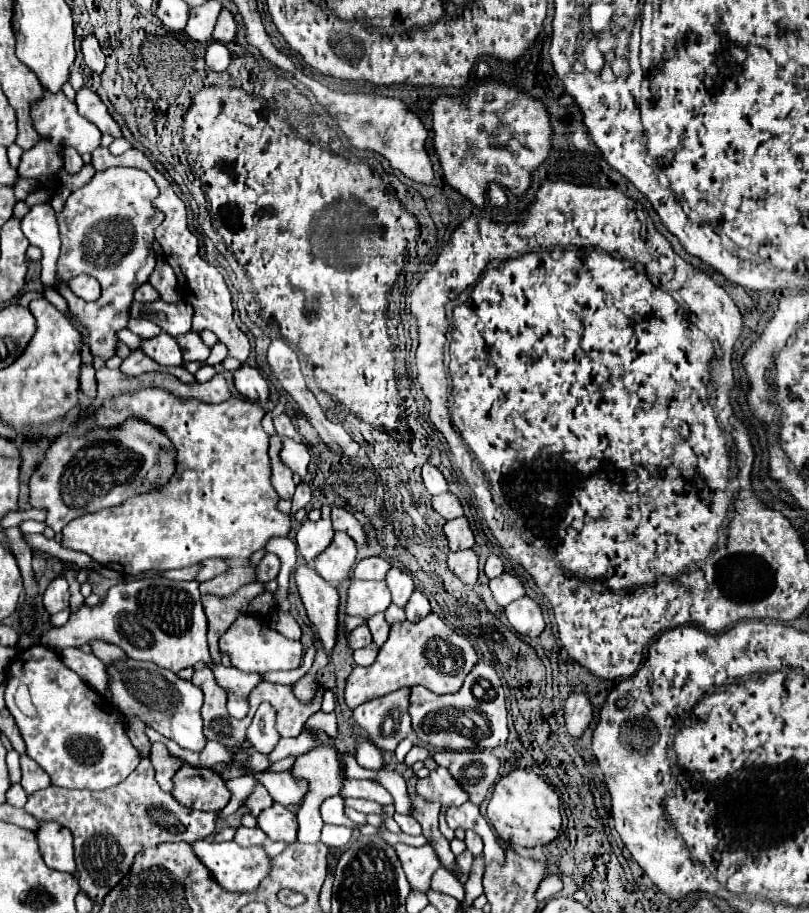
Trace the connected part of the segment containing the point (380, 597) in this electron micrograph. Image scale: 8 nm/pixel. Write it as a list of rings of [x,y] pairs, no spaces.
[[[353,579],[349,587],[349,601],[347,601],[349,615],[363,615],[365,619],[369,619],[375,613],[385,611],[389,603],[391,603],[391,595],[385,581]]]

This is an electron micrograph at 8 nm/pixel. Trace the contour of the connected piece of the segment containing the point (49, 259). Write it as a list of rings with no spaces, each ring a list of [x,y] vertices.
[[[49,203],[33,205],[31,211],[21,219],[21,231],[31,245],[37,245],[43,251],[41,259],[41,281],[47,287],[57,287],[57,257],[59,257],[59,231],[55,221],[55,211]]]

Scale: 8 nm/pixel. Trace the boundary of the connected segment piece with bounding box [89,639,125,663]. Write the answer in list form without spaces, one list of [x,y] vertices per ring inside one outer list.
[[[89,641],[89,645],[91,645],[91,649],[93,649],[93,653],[103,661],[103,663],[107,663],[107,661],[115,661],[115,659],[119,659],[119,657],[125,657],[125,653],[117,647],[117,645],[113,645],[113,643],[107,643],[107,641]]]

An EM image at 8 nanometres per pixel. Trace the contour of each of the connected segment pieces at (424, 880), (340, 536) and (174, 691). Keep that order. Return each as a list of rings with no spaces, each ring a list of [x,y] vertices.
[[[403,843],[395,845],[395,853],[401,861],[401,867],[411,883],[411,889],[427,891],[431,875],[441,867],[441,861],[437,853],[431,849],[431,845],[425,847],[409,847]]]
[[[335,533],[331,545],[315,559],[315,571],[331,585],[347,579],[357,557],[357,545],[345,533]]]
[[[127,657],[125,661],[115,661],[105,665],[109,683],[107,683],[107,699],[127,717],[139,717],[145,725],[151,725],[155,731],[173,739],[183,749],[199,751],[205,745],[203,737],[203,721],[201,721],[201,705],[203,691],[195,687],[191,681],[179,679],[173,671],[157,667],[155,663],[135,661]]]

